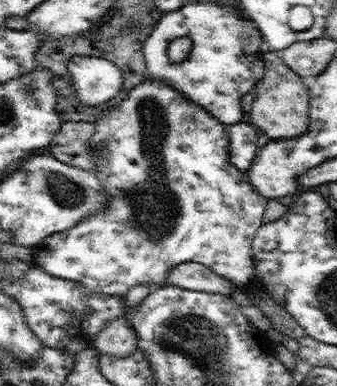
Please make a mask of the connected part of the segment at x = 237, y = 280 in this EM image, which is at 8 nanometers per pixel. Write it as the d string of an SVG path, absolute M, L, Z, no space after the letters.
M151 77L135 86L129 92L129 96L123 102L117 103L113 108L101 112L99 120L95 124L95 134L91 135L90 145L94 146L94 160L96 167L104 174L104 191L108 194L108 203L98 211L91 213L88 217L83 217L75 226L62 230L58 233L50 234L42 238L36 245L32 245L31 266L44 270L47 274L55 278L66 278L67 280L82 284L82 288L89 295L103 294L125 297L131 288L138 284L147 286L165 286L168 280L169 271L182 262L197 262L212 268L219 276L233 281L237 288L244 288L254 278L256 269L254 268L254 256L252 240L257 229L264 223L264 212L269 200L267 200L255 187L252 187L247 171L239 170L230 161L230 138L228 137L228 127L211 113L208 113L202 106L196 105L185 94L179 94L173 85L168 82L158 81Z

